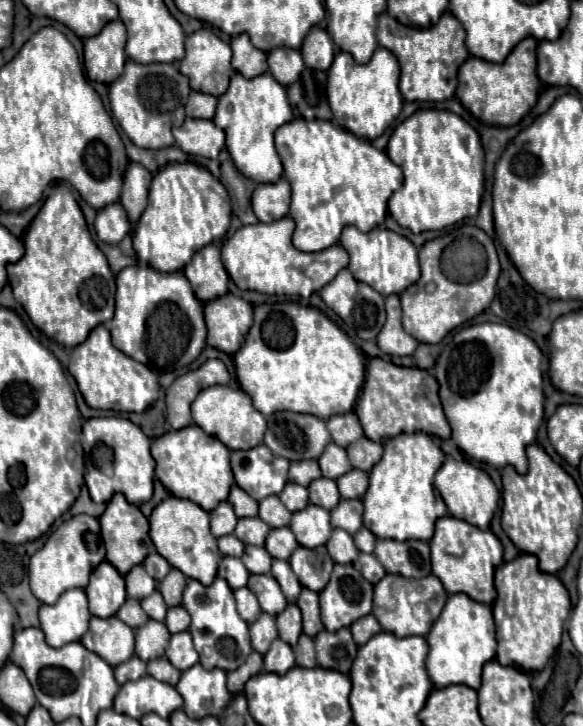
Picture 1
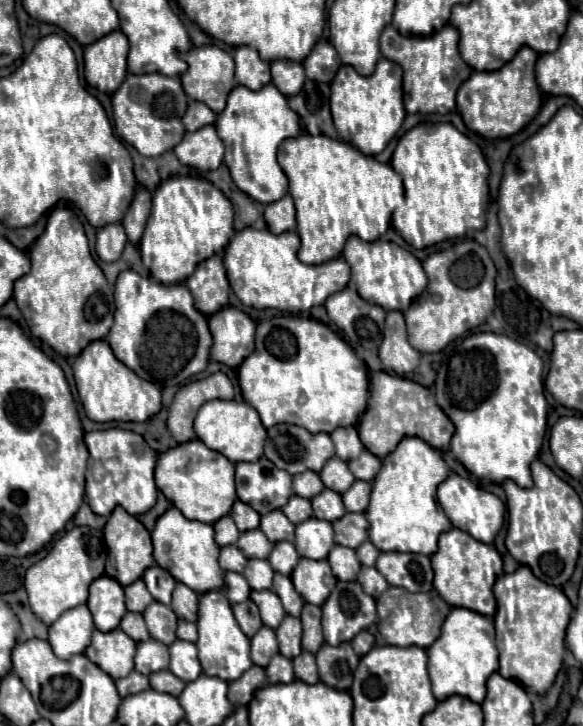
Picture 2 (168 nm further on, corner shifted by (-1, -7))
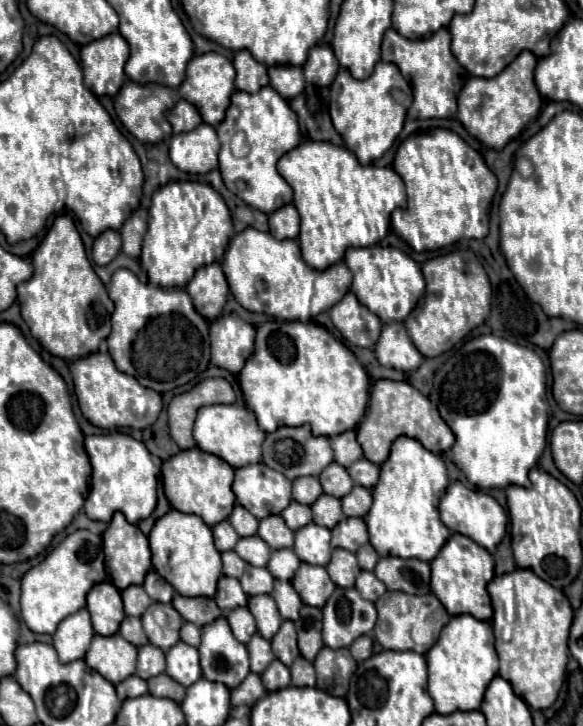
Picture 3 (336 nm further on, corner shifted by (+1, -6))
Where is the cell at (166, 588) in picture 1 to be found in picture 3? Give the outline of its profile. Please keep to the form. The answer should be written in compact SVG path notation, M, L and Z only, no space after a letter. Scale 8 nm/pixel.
M173 595L173 607L183 615L185 621L203 627L215 621L221 615L221 609L215 605L213 599L187 599L183 595Z

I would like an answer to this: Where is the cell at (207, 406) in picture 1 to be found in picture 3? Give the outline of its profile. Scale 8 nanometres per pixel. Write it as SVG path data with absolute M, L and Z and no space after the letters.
M207 405L197 411L193 437L197 441L197 447L219 455L223 461L231 463L231 467L245 467L251 463L261 461L261 445L265 439L265 431L259 429L257 419L253 411L241 405Z

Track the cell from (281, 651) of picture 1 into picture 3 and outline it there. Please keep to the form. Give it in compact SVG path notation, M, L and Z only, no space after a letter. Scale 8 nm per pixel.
M275 659L267 665L261 679L263 679L263 685L265 685L267 691L277 691L277 689L291 685L291 673L279 659Z

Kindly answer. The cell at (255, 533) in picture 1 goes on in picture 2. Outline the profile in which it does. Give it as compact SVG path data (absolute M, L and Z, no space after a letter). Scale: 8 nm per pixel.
M257 530L257 532L243 532L237 540L237 548L241 548L245 558L265 560L269 556L269 552L273 550L273 544L269 544L269 540L265 540L265 534L261 530Z

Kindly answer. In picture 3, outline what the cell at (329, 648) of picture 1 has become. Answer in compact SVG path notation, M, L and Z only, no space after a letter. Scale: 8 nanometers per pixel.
M323 647L323 651L319 651L317 659L313 661L313 665L317 673L317 687L329 695L345 697L349 689L349 679L357 669L357 663L355 659L351 659L349 649L343 647L335 651Z

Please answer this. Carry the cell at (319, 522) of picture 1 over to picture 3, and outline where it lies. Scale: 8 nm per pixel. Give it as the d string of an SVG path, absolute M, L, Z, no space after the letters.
M307 523L295 531L295 545L293 551L305 563L327 565L331 559L331 531L327 527L319 527L317 523Z

